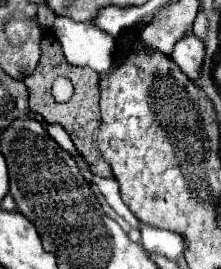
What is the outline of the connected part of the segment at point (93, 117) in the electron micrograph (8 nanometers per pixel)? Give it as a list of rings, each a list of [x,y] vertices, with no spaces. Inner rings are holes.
[[[48,32],[42,40],[42,56],[38,62],[38,68],[24,78],[24,84],[28,88],[30,94],[30,110],[34,114],[40,114],[48,124],[60,124],[68,136],[72,138],[74,146],[78,148],[78,152],[82,154],[84,162],[88,164],[88,168],[92,170],[92,174],[96,176],[112,176],[110,166],[104,162],[104,158],[100,156],[98,150],[98,142],[96,142],[96,134],[98,134],[98,126],[100,126],[100,108],[98,108],[98,100],[100,100],[100,76],[94,70],[88,68],[76,68],[72,64],[66,62],[62,50],[60,50],[60,42],[56,40],[56,36],[52,32]],[[58,78],[70,78],[70,82],[74,84],[74,94],[68,102],[58,104],[52,98],[52,82]]]

